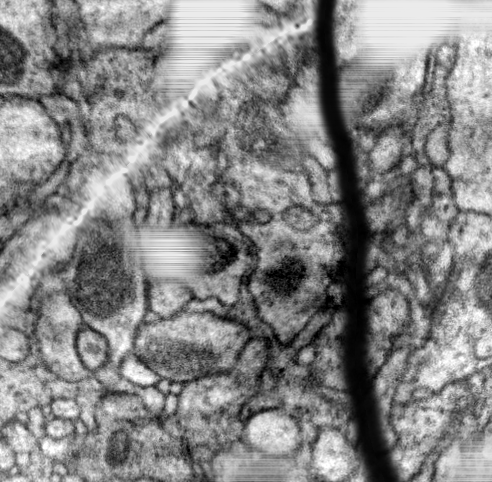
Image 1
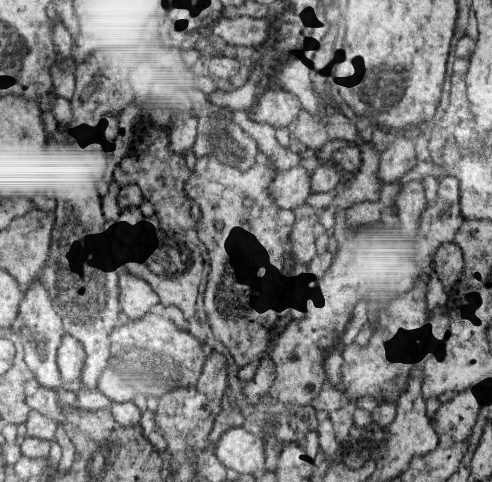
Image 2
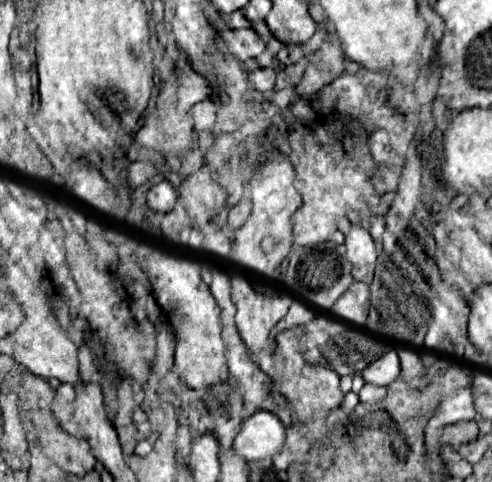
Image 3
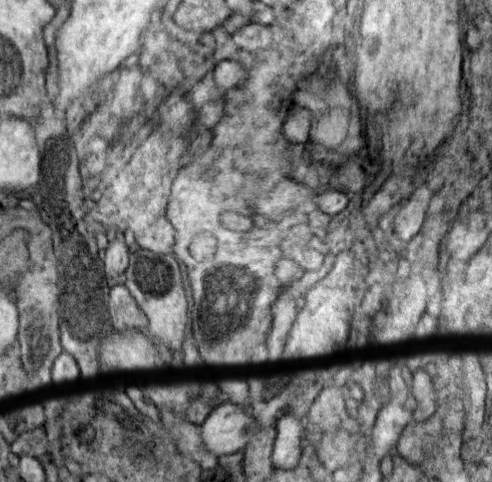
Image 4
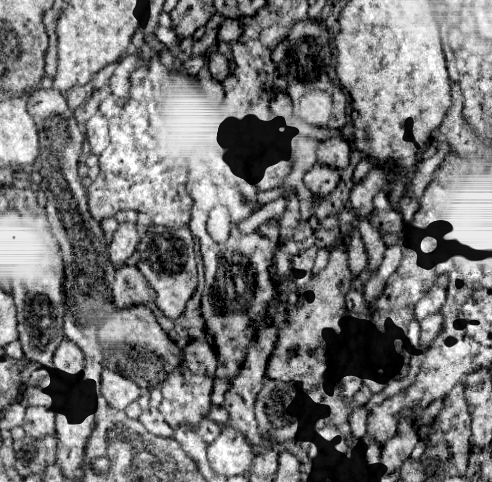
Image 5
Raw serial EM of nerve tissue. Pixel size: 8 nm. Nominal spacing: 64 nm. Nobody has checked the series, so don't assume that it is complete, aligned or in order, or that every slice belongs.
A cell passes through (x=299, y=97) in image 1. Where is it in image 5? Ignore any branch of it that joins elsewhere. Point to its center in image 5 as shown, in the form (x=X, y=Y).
(x=281, y=106)

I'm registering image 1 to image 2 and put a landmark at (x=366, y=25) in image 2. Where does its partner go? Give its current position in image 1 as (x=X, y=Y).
(x=339, y=24)

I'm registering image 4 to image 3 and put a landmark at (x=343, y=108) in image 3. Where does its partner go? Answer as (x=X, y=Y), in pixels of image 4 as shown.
(x=135, y=109)

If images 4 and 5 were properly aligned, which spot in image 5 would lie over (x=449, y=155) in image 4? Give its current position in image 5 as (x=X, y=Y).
(x=442, y=138)

